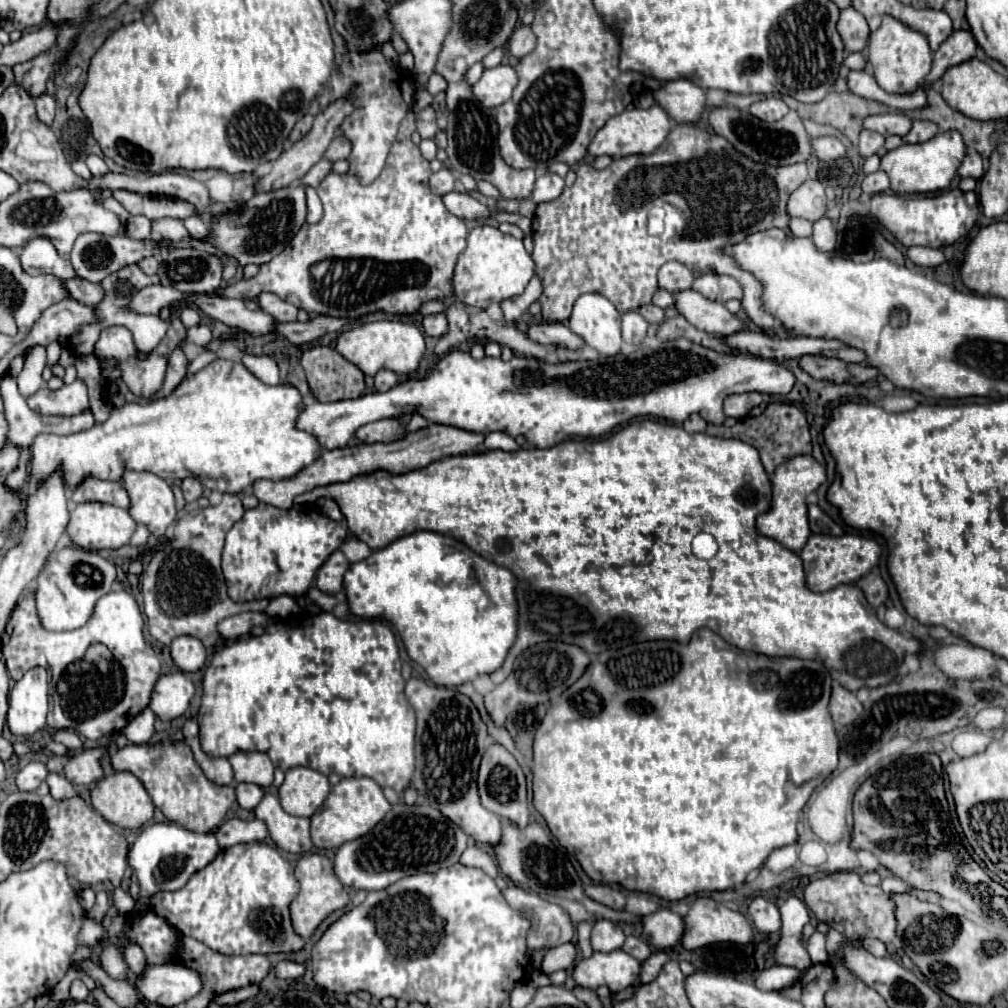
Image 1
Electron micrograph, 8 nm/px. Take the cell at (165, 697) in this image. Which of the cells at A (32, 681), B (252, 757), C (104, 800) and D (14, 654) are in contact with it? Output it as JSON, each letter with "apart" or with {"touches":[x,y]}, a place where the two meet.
{"A":"apart","B":"apart","C":"apart","D":{"touches":[153,688]}}

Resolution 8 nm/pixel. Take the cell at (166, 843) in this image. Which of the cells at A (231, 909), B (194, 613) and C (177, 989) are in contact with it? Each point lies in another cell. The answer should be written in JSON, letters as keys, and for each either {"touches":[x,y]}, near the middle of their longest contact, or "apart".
{"A":{"touches":[188,879]},"B":"apart","C":"apart"}

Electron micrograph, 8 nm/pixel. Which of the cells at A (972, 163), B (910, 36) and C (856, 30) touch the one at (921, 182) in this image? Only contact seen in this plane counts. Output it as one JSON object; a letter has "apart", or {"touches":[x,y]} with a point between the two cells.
{"A":{"touches":[961,162]},"B":"apart","C":"apart"}

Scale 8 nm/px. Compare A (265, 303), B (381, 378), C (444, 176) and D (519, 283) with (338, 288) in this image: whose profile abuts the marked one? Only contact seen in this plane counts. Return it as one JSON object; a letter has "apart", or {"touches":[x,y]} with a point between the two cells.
{"A":{"touches":[278,296]},"B":"apart","C":{"touches":[430,187]},"D":{"touches":[456,263]}}

